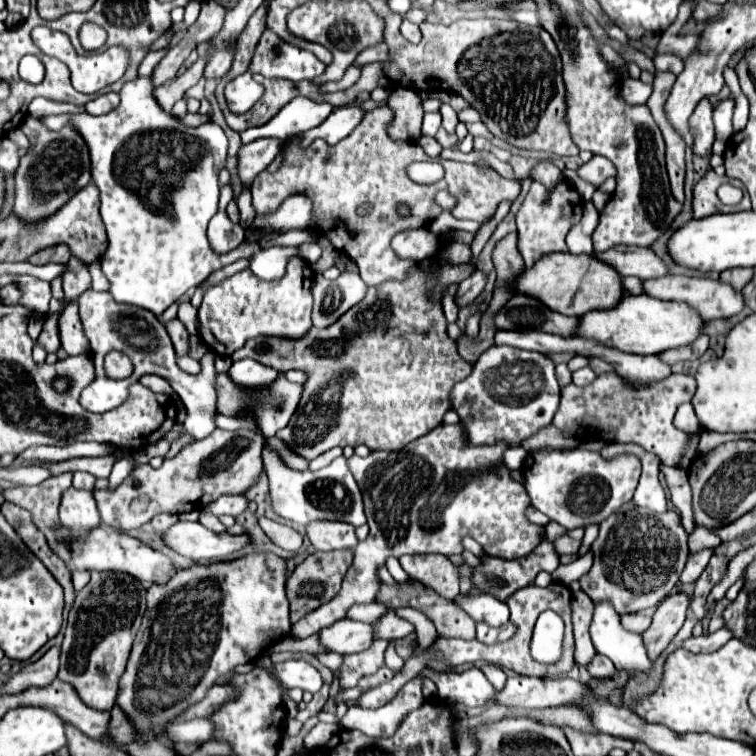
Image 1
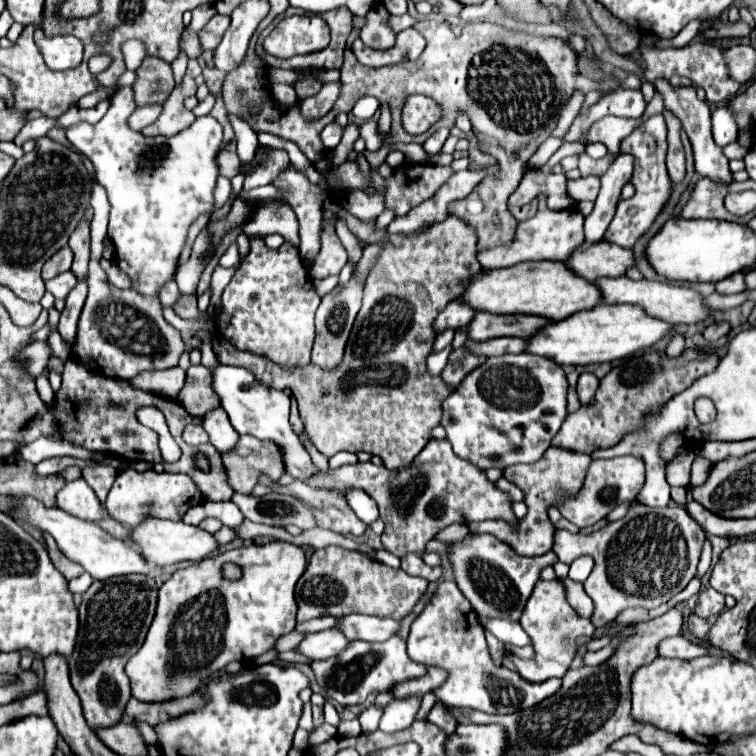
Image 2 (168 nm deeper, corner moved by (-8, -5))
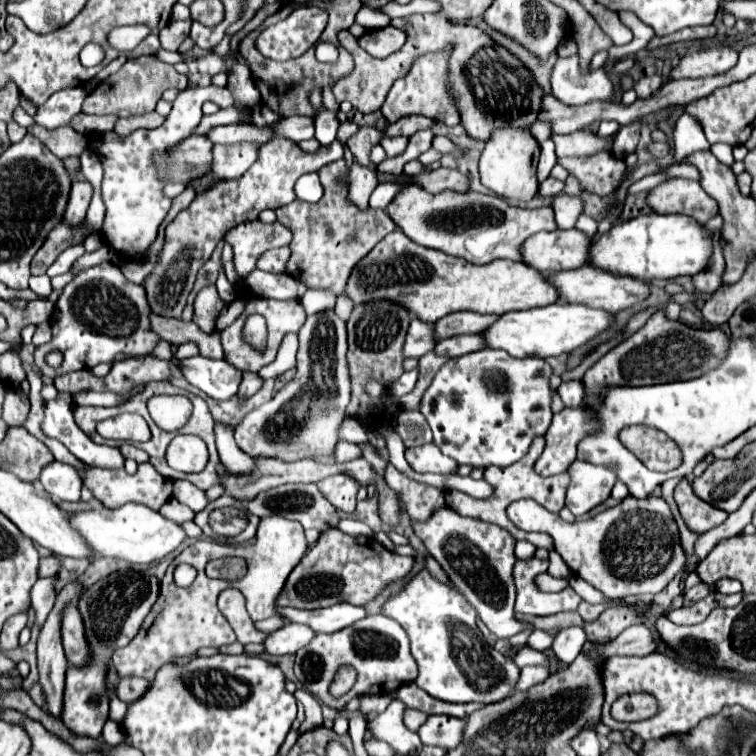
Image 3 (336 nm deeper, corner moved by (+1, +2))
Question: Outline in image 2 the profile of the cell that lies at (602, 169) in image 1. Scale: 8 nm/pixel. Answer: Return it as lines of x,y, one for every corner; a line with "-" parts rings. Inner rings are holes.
587,176
579,180
569,180
567,182
567,192
575,202
581,200
595,200
599,194
599,178
597,176

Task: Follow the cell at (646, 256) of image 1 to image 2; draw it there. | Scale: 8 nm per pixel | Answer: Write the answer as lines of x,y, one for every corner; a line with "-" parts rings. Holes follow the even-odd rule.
601,240
597,244
583,244
563,262
573,274
595,282
603,276
623,276
629,266
633,266
631,250
625,250
617,244

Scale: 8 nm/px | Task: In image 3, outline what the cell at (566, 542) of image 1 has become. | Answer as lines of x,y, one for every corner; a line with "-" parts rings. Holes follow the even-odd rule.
628,495
616,507
576,523
562,521
532,499
514,501
506,513
518,529
548,533
564,563
606,599
660,593
680,571
684,571
688,561
672,511
668,503
656,495
644,499

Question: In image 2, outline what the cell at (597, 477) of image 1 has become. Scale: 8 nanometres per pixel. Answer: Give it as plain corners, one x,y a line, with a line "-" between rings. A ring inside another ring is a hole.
621,456
613,460
593,460
587,470
587,478
581,492
573,498
567,498
559,510
567,520
577,524
579,528
593,526
595,522
605,518
617,504
625,500
635,500
643,484
645,484
645,466
635,456

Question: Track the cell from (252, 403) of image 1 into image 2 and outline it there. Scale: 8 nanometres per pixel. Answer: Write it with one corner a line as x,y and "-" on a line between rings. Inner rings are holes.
203,364
189,366
185,386
177,398
191,416
205,416
209,408
219,408
219,396
211,388
211,370

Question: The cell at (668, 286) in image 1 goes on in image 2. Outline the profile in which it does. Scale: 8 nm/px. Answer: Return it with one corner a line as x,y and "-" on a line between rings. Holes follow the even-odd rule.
627,276
619,278
601,278
595,280
597,288
601,290
601,302
605,304
635,304
639,308
645,308
649,316
657,316
669,324
695,324
709,316
709,308
703,304
701,294
697,294
691,288
679,286
679,284
667,284
667,282
653,282
653,280
631,280

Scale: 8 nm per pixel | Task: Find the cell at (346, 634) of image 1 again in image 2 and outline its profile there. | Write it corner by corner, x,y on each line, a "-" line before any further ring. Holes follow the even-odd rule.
331,628
315,634
307,634
305,640
295,648
299,654
303,654
307,660
325,660
331,656
337,656
347,646
347,638

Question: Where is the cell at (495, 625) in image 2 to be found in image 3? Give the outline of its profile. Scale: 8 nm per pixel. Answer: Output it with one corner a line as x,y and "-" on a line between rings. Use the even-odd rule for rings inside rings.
536,629
536,631
532,631
530,633
530,637
528,637
528,641
526,641
532,649
538,649
538,651
546,651
550,645
552,645
552,639
548,637
548,633
546,631
540,631
540,629

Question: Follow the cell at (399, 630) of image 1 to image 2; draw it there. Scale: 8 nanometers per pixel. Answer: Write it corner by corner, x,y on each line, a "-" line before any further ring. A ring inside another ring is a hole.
349,614
341,616
335,628
341,630
347,640
381,642
399,632
399,620
367,616
367,614

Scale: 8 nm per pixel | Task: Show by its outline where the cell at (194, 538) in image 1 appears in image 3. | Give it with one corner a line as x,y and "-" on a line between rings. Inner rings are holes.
126,503
118,509
96,509
96,511
84,511
70,515
72,525
80,529
84,539
88,543
94,541
96,551
104,557
114,557
114,559
124,559
130,563
152,563
168,553
176,551
184,541
186,533
182,525
162,517
158,511
148,509
146,505
140,503
-
122,533
122,535
120,535

